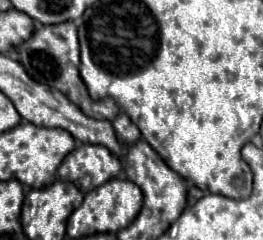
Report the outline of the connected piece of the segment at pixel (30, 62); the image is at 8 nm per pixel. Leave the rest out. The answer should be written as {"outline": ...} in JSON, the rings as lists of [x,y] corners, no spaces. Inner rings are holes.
{"outline":[[[72,21],[66,23],[58,23],[58,25],[36,25],[34,35],[26,41],[22,41],[16,47],[18,53],[18,61],[24,65],[26,73],[44,85],[50,85],[58,91],[62,91],[72,103],[76,103],[88,117],[96,117],[96,119],[108,119],[112,121],[112,115],[118,113],[118,105],[106,97],[106,99],[98,99],[94,101],[88,93],[86,87],[80,79],[80,47],[78,40],[77,27]]]}

